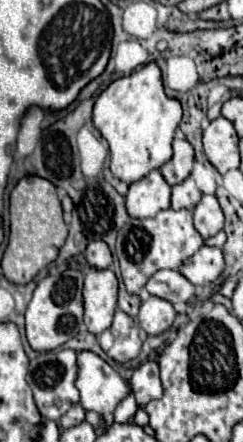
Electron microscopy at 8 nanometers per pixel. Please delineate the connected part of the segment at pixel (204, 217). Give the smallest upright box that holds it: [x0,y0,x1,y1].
[192,194,224,238]

